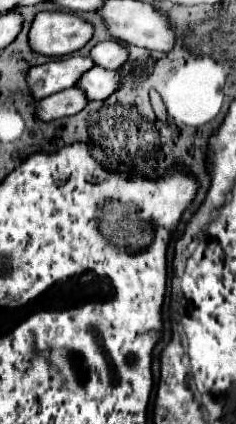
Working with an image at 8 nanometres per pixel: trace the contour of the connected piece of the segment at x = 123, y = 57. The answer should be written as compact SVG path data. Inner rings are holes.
M110 39L110 41L104 41L104 43L98 43L90 57L94 59L96 65L100 67L106 67L106 69L118 69L122 67L126 61L128 61L128 47L126 43L120 43L118 39Z

